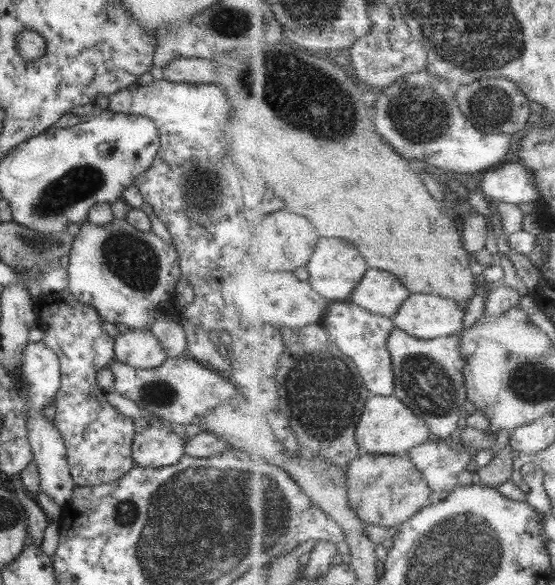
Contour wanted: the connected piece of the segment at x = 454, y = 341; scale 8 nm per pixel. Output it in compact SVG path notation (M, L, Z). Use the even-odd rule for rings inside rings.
M481 284L477 296L471 300L466 310L466 320L463 322L463 331L453 334L451 337L435 338L433 340L421 340L415 338L403 330L396 328L391 332L387 349L391 352L395 373L394 396L402 400L411 410L415 411L419 418L425 420L430 426L434 439L448 441L449 436L461 428L461 408L469 400L467 397L467 378L464 373L467 367L467 359L461 351L463 344L463 332L469 330L473 324L477 324L485 315L488 293L500 284Z

